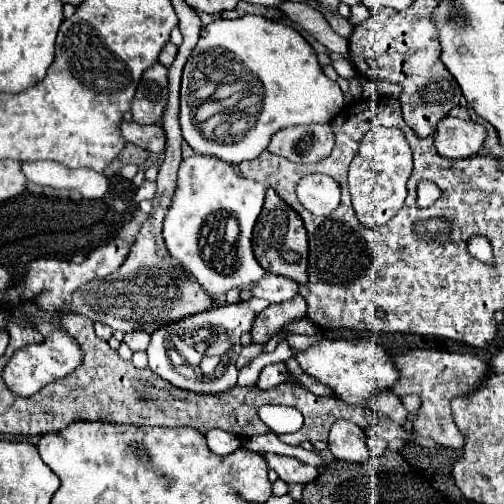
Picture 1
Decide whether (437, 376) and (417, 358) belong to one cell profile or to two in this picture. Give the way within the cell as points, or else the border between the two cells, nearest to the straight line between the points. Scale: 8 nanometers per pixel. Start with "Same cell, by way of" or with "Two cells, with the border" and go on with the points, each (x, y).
Same cell, by way of (427, 366)

